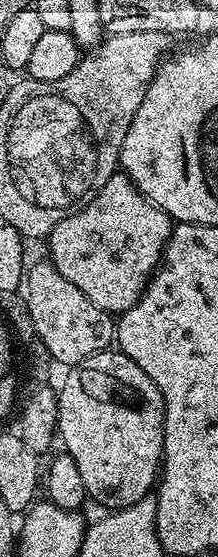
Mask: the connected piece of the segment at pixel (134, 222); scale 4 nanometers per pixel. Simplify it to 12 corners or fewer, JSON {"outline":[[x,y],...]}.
{"outline":[[115,174],[50,231],[48,259],[100,310],[146,291],[167,212]]}

